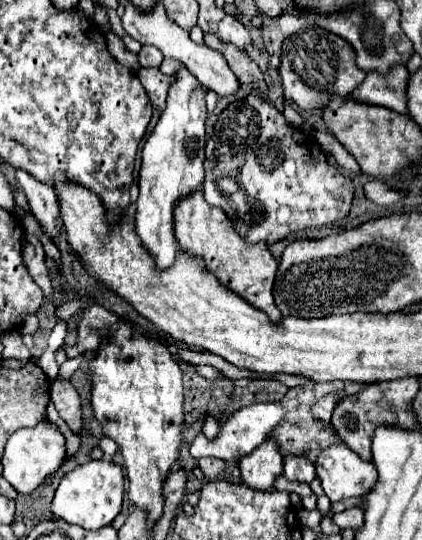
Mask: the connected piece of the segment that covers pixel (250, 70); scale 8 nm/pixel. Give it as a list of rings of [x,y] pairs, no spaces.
[[[206,35],[204,43],[206,43],[206,47],[220,51],[224,55],[228,67],[234,71],[234,75],[238,77],[240,83],[248,85],[250,89],[258,89],[258,91],[266,93],[266,83],[264,83],[262,71],[256,65],[256,61],[250,59],[250,55],[246,51],[238,51],[236,47],[230,47],[230,43],[222,43],[222,39],[218,39],[218,35]]]

